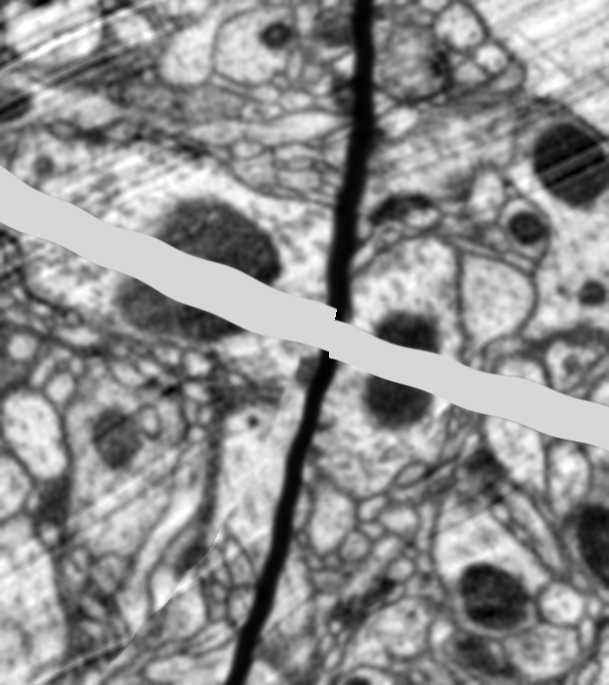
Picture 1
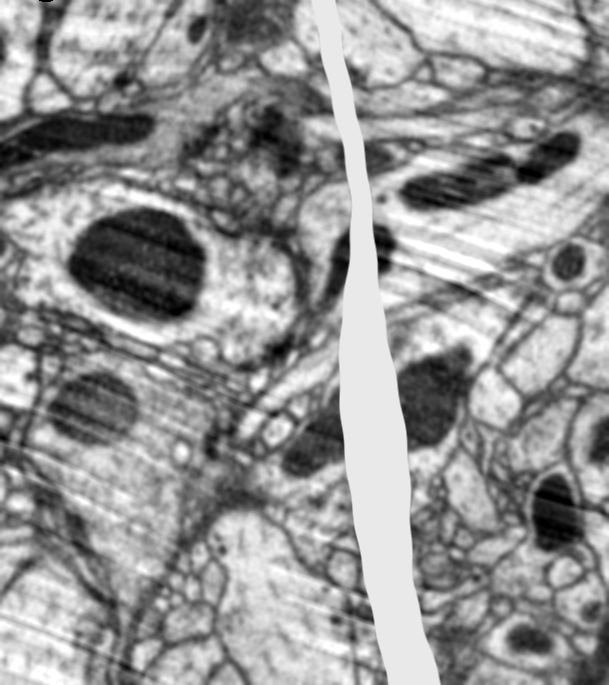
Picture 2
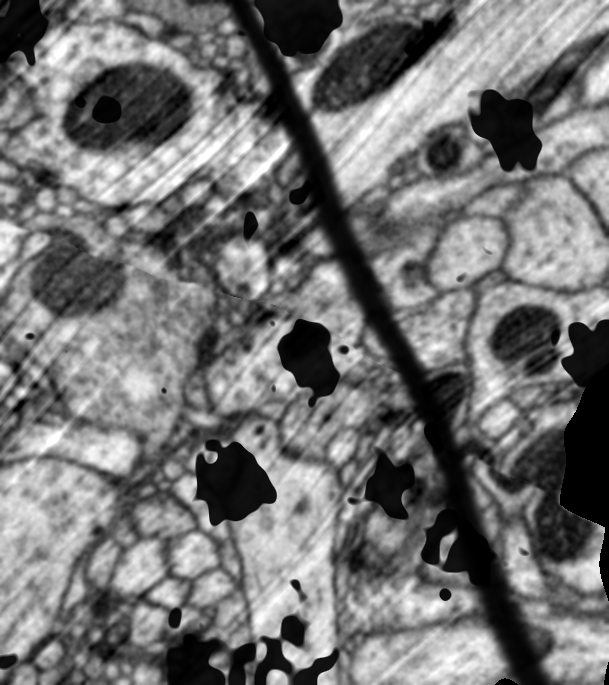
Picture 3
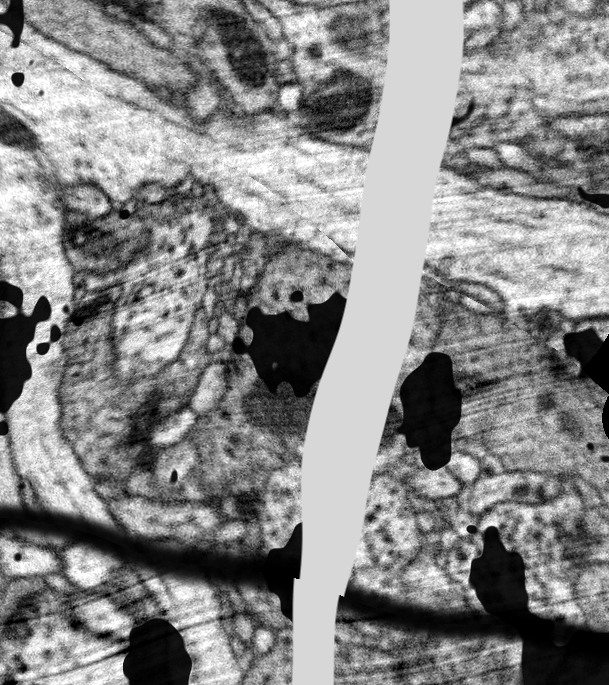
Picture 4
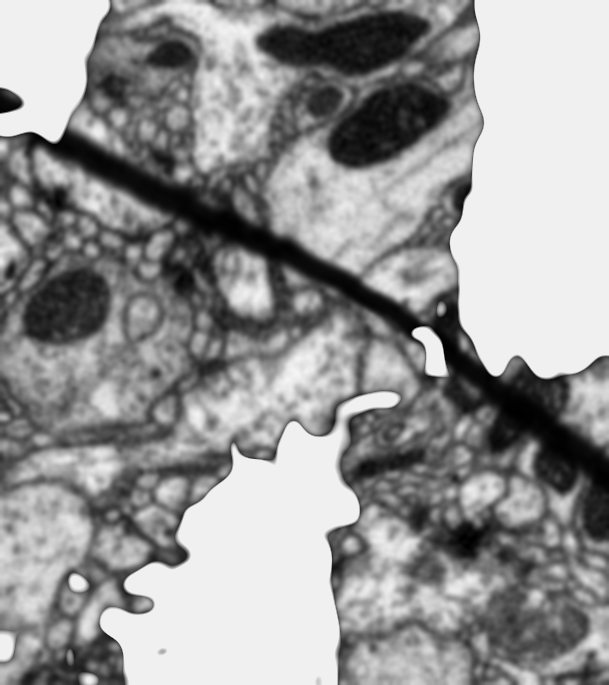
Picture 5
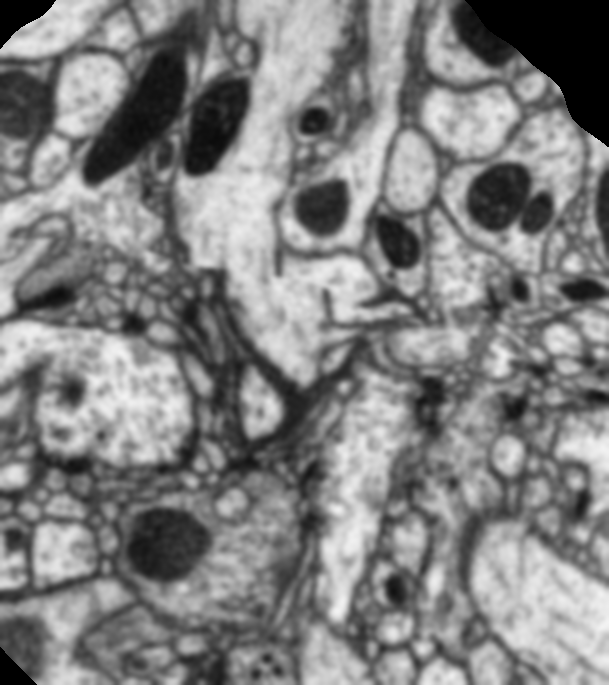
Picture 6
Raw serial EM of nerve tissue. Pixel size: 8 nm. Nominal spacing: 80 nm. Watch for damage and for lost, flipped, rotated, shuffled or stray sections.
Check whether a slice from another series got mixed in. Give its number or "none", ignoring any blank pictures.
4

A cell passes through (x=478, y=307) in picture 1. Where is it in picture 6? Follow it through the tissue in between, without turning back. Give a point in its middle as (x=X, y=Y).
(x=412, y=172)

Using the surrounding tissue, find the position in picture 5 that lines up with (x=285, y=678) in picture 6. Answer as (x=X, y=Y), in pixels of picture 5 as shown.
(x=23, y=469)

